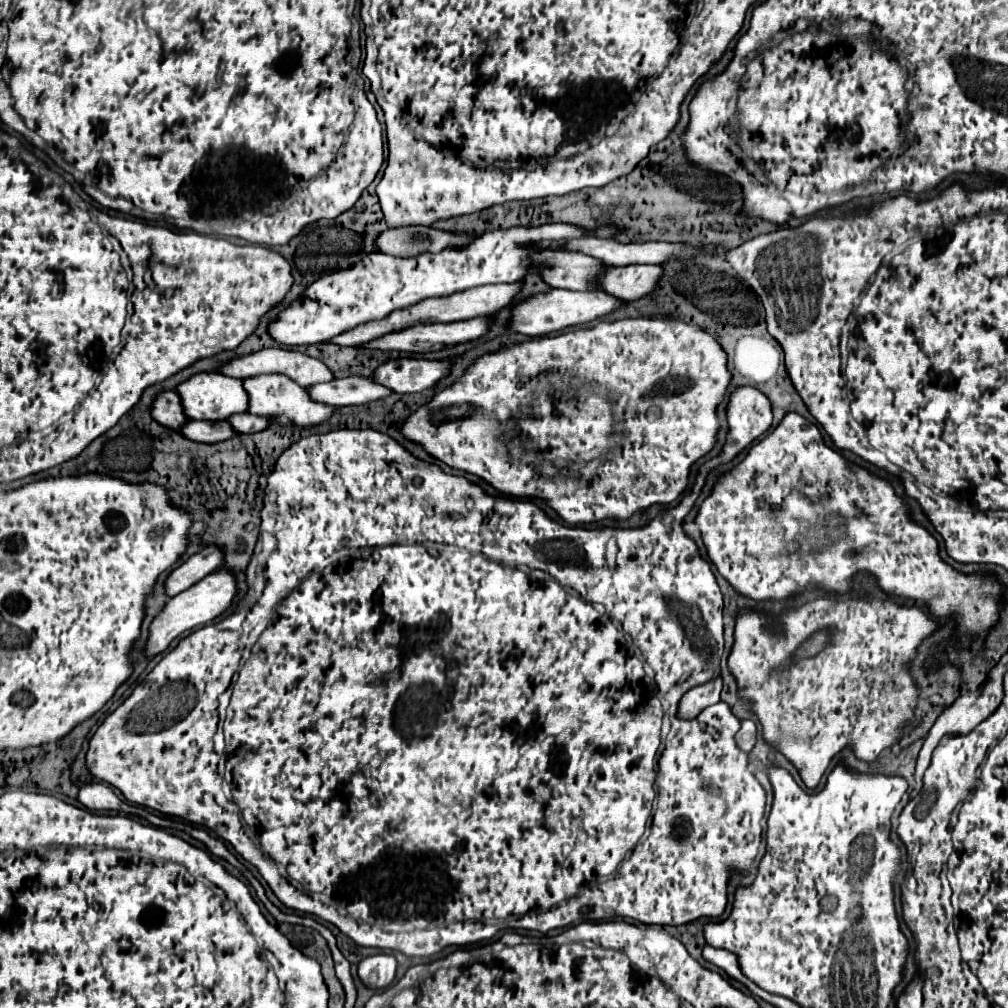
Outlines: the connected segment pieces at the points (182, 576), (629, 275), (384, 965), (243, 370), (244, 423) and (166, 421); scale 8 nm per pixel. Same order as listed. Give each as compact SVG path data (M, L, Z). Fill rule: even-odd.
M216 544L202 548L198 554L190 556L182 566L178 566L166 580L168 596L176 596L202 580L206 574L218 570L224 564L224 550Z
M624 266L608 268L608 274L600 278L600 288L622 300L638 300L656 290L656 284L664 276L662 266Z
M376 954L368 956L358 964L360 980L370 988L388 988L396 976L396 958L392 954Z
M266 348L244 358L234 358L226 366L222 366L220 372L240 380L254 378L260 374L284 374L300 386L312 386L334 380L334 374L324 362L282 348Z
M248 412L232 416L228 422L230 422L230 424L232 424L232 428L234 428L234 430L238 430L240 434L260 432L260 430L264 430L264 428L268 428L268 426L272 424L272 422L268 422L266 418L256 418L254 414L248 414Z
M172 390L158 394L154 408L152 408L152 418L156 418L156 422L160 422L162 426L172 428L172 430L182 430L182 426L188 422L182 400Z

